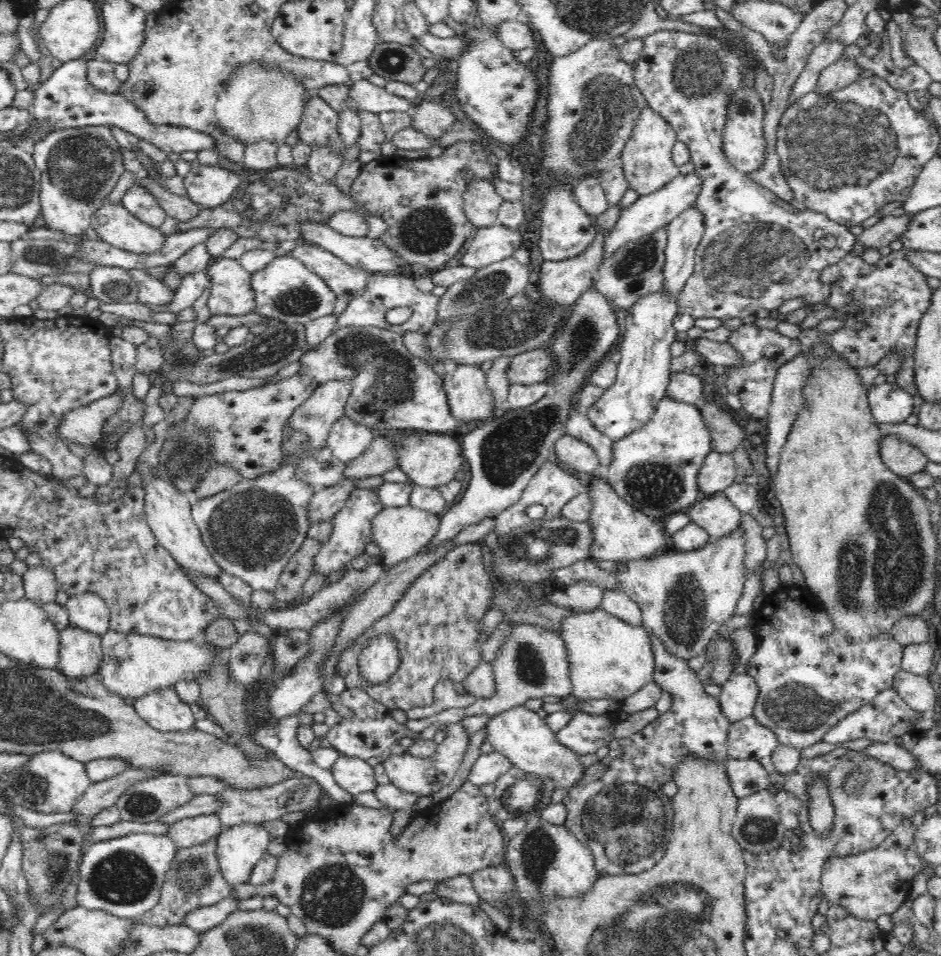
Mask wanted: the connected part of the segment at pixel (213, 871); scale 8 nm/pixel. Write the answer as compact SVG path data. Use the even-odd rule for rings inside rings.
M216 838L190 848L176 848L176 856L160 890L160 902L150 912L142 914L138 922L158 927L183 925L192 910L212 906L230 897L232 887L224 880L217 858Z

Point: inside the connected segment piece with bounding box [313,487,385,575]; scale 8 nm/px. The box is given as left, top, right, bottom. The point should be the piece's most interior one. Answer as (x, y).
(351, 527)

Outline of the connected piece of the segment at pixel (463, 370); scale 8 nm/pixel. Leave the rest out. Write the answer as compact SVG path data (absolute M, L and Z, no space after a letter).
M460 365L443 380L448 404L456 420L488 420L496 411L496 399L487 385L487 373L477 365Z

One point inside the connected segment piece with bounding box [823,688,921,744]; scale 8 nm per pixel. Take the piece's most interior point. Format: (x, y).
(888, 716)

